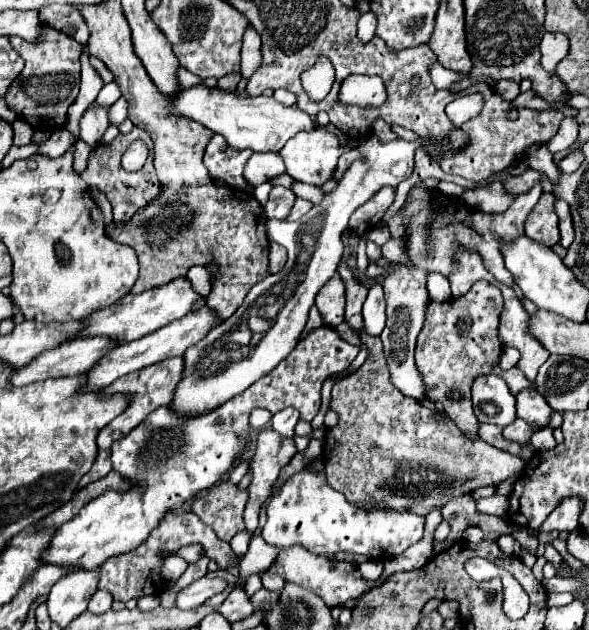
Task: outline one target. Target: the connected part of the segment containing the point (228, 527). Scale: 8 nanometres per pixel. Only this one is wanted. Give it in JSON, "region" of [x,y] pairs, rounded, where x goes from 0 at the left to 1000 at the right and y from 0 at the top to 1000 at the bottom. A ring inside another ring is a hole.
{"region":[[[390,762],[360,771],[346,790],[329,790],[323,810],[340,819],[367,844],[374,857],[390,860],[397,848],[414,841],[411,813],[421,797],[421,778],[407,778]]]}

